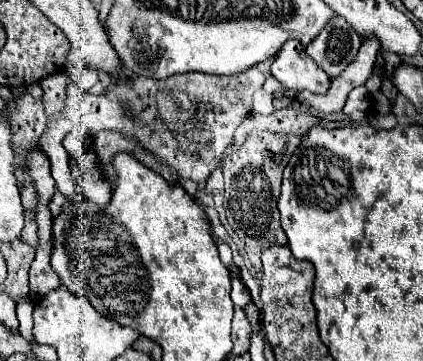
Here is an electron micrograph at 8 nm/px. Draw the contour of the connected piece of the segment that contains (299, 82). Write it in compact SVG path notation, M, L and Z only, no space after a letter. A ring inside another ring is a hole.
M287 41L271 65L271 75L291 91L307 89L311 93L325 93L329 77L321 67L307 57L299 41Z

